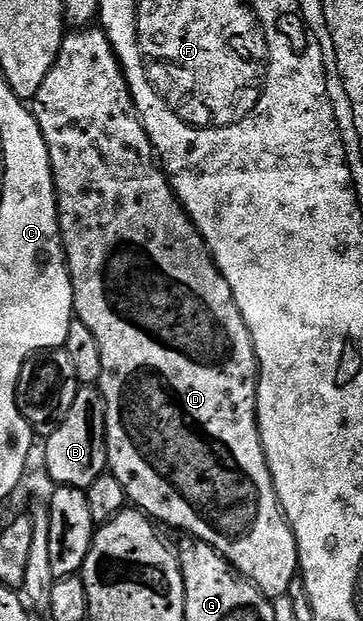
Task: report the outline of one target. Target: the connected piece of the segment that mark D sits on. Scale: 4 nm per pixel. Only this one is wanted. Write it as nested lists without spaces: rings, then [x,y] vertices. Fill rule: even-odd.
[[[79,28],[64,37],[63,47],[59,49],[57,60],[53,64],[53,68],[49,68],[49,76],[45,76],[44,82],[41,83],[41,88],[37,88],[37,96],[33,100],[33,113],[36,124],[41,128],[41,136],[47,145],[49,160],[51,161],[51,175],[55,181],[55,192],[59,203],[59,237],[63,240],[63,252],[67,260],[67,271],[71,277],[71,288],[73,300],[75,301],[73,314],[78,321],[85,324],[85,328],[89,328],[89,332],[93,332],[93,336],[97,338],[97,348],[101,348],[101,370],[97,389],[99,397],[103,399],[105,428],[107,429],[107,465],[110,473],[115,475],[115,479],[121,484],[121,488],[126,492],[128,499],[138,509],[142,510],[144,514],[154,519],[156,523],[162,524],[162,522],[168,522],[169,525],[183,530],[179,532],[182,532],[184,535],[209,544],[226,562],[231,563],[239,573],[255,583],[255,587],[263,594],[266,594],[268,598],[274,600],[284,597],[288,593],[290,582],[299,574],[299,553],[297,552],[297,540],[293,536],[291,525],[287,523],[287,517],[283,515],[283,509],[279,506],[279,497],[275,491],[275,481],[271,479],[271,473],[267,467],[267,457],[261,444],[259,421],[255,418],[255,383],[259,380],[259,362],[255,359],[253,340],[249,336],[249,328],[245,324],[245,320],[233,300],[231,289],[221,276],[219,269],[215,267],[215,262],[207,252],[207,246],[203,242],[203,237],[199,235],[199,229],[191,223],[190,216],[184,212],[183,205],[179,203],[179,198],[175,195],[175,189],[167,181],[166,173],[164,173],[160,163],[157,161],[155,149],[151,146],[151,141],[147,138],[145,128],[139,119],[139,113],[136,112],[135,105],[131,99],[131,92],[127,89],[127,81],[123,76],[123,67],[119,65],[113,48],[107,43],[107,37],[103,29]]]

